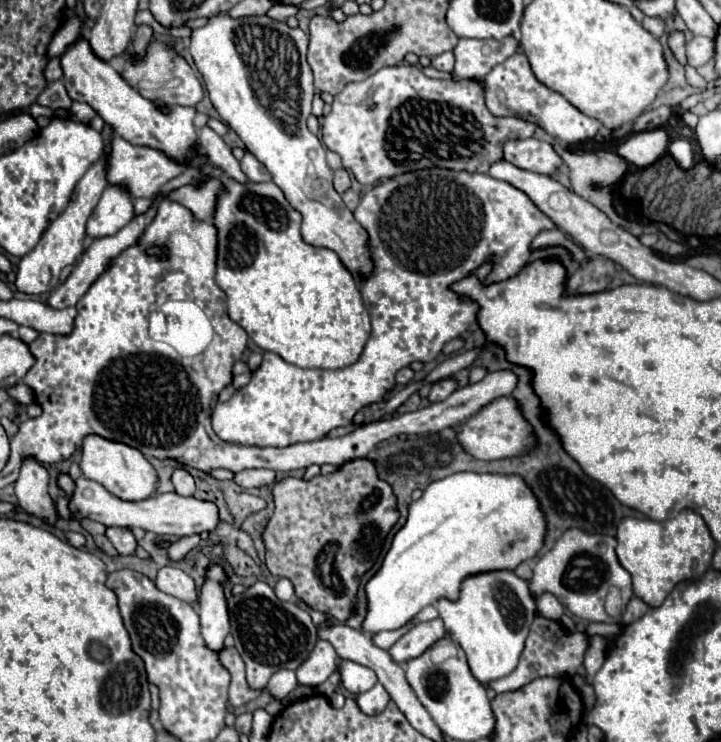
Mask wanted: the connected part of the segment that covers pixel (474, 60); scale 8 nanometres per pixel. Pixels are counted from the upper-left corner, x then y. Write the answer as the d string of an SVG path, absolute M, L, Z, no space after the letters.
M506 36L502 40L460 38L454 48L454 80L482 80L496 64L504 62L516 50L518 42L514 36Z

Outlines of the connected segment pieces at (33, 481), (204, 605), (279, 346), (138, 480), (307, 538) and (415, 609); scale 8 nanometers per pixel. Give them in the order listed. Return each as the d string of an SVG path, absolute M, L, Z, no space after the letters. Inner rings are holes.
M24 460L20 476L16 480L18 504L32 516L46 524L56 524L58 510L48 494L48 472L36 460Z
M210 564L206 568L204 586L200 590L200 626L202 636L212 650L224 648L224 638L230 632L228 602L224 596L224 584L230 580L222 564Z
M204 166L202 176L216 176L216 178L220 178L226 184L226 192L224 192L224 196L220 196L220 204L216 206L214 224L218 228L218 272L216 272L216 284L226 292L228 316L236 324L240 324L248 332L252 342L258 344L262 350L274 352L282 360L286 360L286 362L290 362L290 364L294 364L298 368L322 368L322 370L328 370L328 368L352 366L360 358L360 352L364 350L364 344L366 344L368 332L370 332L370 316L368 316L368 312L364 308L364 302L362 302L362 296L360 296L360 290L358 290L358 284L356 284L354 276L342 266L342 262L338 260L338 256L332 250L314 248L314 246L310 246L310 244L306 244L302 240L302 236L300 236L300 212L296 212L288 204L288 200L284 198L284 194L280 192L280 188L274 182L264 182L264 184L246 182L246 184L238 184L238 182L226 178L220 168L212 170L210 166Z
M90 434L84 438L80 468L86 478L100 482L108 492L122 500L144 500L156 490L156 470L140 450L122 442L106 440L98 434Z
M354 458L340 464L340 468L328 476L314 476L308 482L302 478L284 478L276 482L274 502L274 516L268 520L262 532L266 546L266 566L270 574L288 578L294 584L296 598L300 598L308 608L324 612L338 622L346 622L354 614L360 578L376 564L384 546L384 536L390 534L400 518L392 486L386 480L376 478L374 460Z
M458 472L432 482L420 500L410 504L404 528L394 536L380 572L366 584L368 614L362 628L368 634L394 630L412 620L424 606L438 598L456 600L462 578L488 570L514 570L520 562L530 560L544 544L544 516L536 508L536 496L520 476L496 476Z

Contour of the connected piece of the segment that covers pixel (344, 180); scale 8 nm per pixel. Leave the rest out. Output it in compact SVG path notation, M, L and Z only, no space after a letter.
M344 168L336 170L334 172L334 190L338 194L344 194L348 188L350 188L350 176L348 176L348 172Z

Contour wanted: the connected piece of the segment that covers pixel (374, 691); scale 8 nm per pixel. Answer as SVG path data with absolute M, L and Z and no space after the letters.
M378 682L378 684L374 684L370 690L358 694L356 702L358 702L358 706L360 706L360 710L362 710L364 714L370 714L370 716L372 716L372 714L380 714L380 712L386 708L386 704L390 702L390 694L388 694L386 688Z

